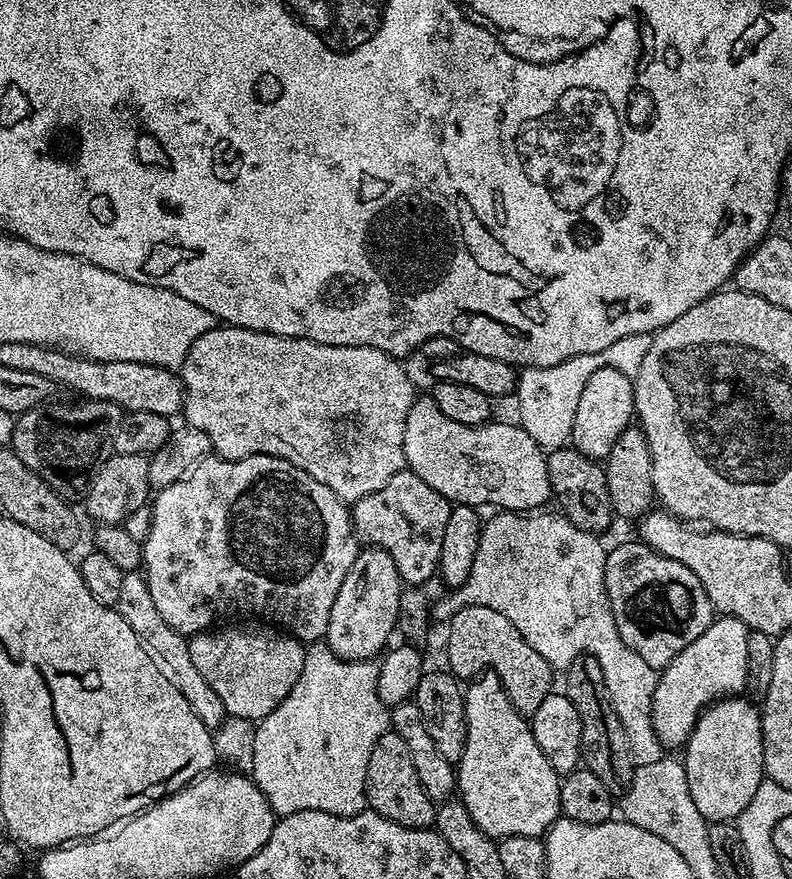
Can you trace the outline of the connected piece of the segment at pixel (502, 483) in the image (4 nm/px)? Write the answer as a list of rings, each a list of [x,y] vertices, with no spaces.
[[[417,395],[410,406],[410,412],[406,414],[404,463],[407,471],[418,474],[418,478],[422,478],[426,486],[438,490],[438,494],[442,494],[442,498],[446,498],[453,505],[493,504],[493,509],[521,514],[543,509],[547,505],[544,503],[553,499],[545,449],[540,448],[538,442],[527,438],[508,440],[504,432],[484,431],[488,430],[477,430],[462,422],[450,422],[450,418],[446,418],[446,414],[438,410],[431,395]]]

